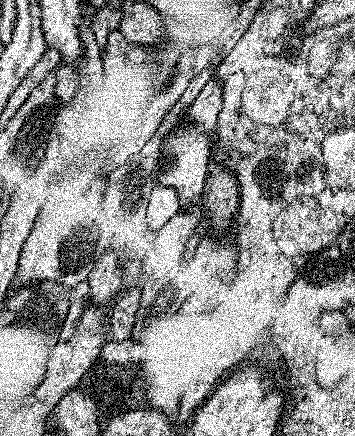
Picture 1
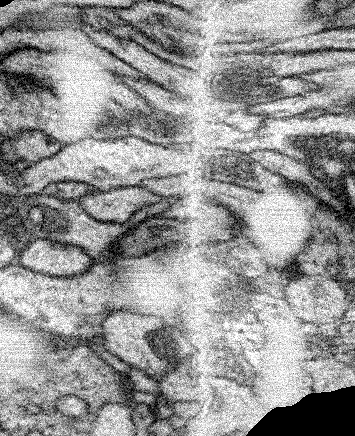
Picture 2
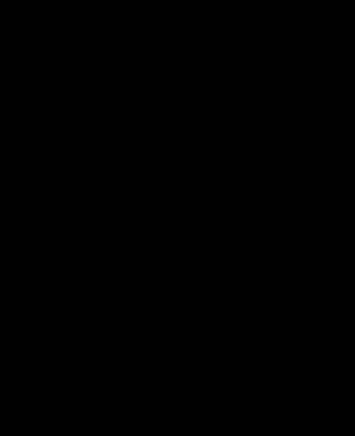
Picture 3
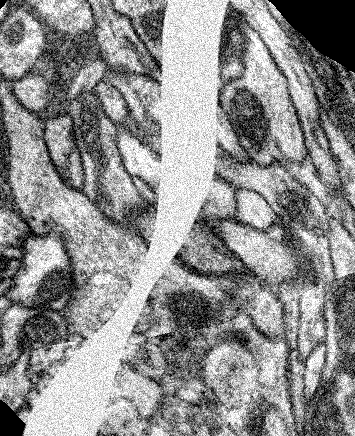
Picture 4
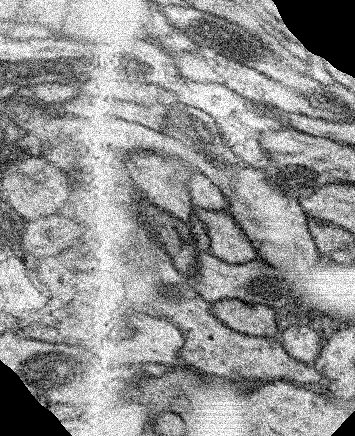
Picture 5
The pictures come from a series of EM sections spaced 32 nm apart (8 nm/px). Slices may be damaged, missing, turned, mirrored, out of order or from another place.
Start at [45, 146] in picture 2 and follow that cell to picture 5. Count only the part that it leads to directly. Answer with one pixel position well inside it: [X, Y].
[340, 245]

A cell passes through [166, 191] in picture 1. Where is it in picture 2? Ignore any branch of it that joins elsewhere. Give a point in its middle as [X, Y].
[173, 184]

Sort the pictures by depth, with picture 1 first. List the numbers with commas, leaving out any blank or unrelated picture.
1, 4, 5, 2

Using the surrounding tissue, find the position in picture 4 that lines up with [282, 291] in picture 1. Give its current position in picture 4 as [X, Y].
[65, 248]

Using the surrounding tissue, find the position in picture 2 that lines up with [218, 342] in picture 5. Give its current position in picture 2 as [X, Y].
[71, 299]

